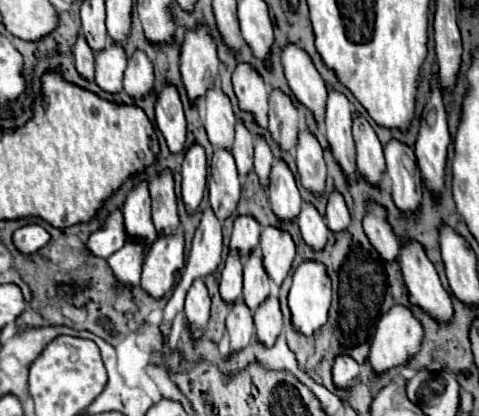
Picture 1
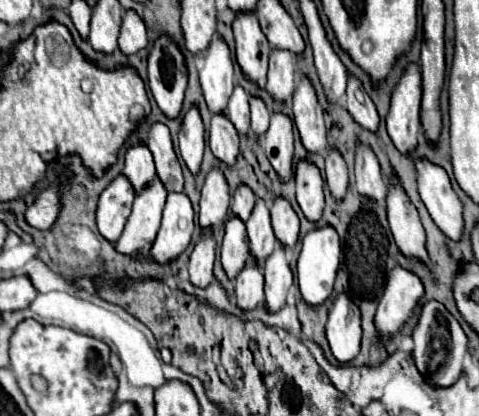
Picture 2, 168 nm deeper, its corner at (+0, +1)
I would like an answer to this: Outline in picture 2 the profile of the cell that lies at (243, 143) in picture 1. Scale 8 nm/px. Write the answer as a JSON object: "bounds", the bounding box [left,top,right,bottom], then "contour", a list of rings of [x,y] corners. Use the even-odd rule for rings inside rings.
{"bounds":[226,85,250,135],"contour":[[[236,85],[232,91],[232,97],[228,99],[228,107],[226,107],[226,115],[230,117],[230,121],[236,125],[238,133],[246,135],[250,131],[250,107],[248,107],[248,93]]]}

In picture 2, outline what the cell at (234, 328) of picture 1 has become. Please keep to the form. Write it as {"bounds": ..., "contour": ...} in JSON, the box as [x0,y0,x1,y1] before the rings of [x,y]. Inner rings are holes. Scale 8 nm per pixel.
{"bounds":[234,257,264,311],"contour":[[[250,257],[244,269],[238,273],[234,293],[238,307],[244,311],[254,309],[260,301],[264,301],[264,271],[254,257]]]}

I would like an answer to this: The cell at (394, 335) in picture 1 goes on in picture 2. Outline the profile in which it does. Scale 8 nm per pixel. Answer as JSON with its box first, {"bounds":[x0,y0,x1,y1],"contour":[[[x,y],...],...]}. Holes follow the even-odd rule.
{"bounds":[376,265,424,339],"contour":[[[396,265],[392,277],[388,277],[388,285],[376,311],[376,329],[382,339],[392,337],[404,327],[404,323],[414,315],[414,307],[422,295],[424,285],[420,277],[410,269]]]}

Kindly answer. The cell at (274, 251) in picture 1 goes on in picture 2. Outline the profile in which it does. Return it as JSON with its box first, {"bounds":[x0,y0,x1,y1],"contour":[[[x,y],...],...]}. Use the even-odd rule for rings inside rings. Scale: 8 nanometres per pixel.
{"bounds":[270,197,300,247],"contour":[[[276,197],[270,205],[270,213],[272,213],[272,227],[276,233],[276,239],[282,241],[286,247],[294,247],[298,239],[300,221],[290,201],[284,197]]]}

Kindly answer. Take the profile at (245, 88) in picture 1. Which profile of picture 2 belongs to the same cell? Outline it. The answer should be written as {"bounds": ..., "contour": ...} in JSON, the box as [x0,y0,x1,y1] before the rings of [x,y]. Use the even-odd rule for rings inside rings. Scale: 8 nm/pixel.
{"bounds":[232,13,270,87],"contour":[[[236,13],[232,29],[234,29],[234,37],[236,37],[236,59],[238,59],[244,75],[248,79],[256,81],[260,87],[264,87],[270,45],[258,25],[256,15],[254,13]]]}

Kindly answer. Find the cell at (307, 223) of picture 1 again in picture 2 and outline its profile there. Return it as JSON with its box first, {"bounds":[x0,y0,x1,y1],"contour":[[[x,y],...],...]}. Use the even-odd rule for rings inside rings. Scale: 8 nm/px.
{"bounds":[294,159,324,221],"contour":[[[302,159],[296,163],[294,173],[296,173],[296,199],[302,211],[306,219],[318,221],[324,209],[324,193],[322,193],[324,181],[320,171],[312,161]]]}

